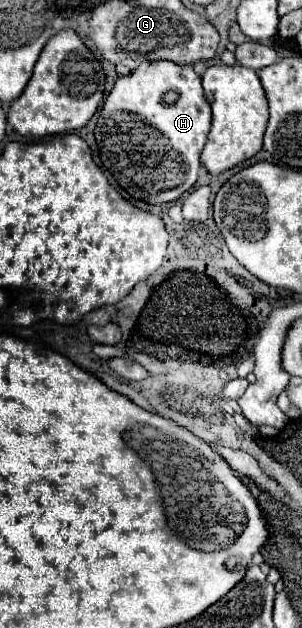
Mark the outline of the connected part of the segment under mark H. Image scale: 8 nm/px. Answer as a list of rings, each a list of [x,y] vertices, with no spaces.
[[[144,61],[130,75],[116,81],[112,93],[104,101],[96,123],[96,143],[102,165],[112,173],[122,189],[134,199],[148,203],[168,203],[182,197],[198,179],[200,153],[210,131],[210,105],[202,91],[202,79],[190,65],[172,61]]]

